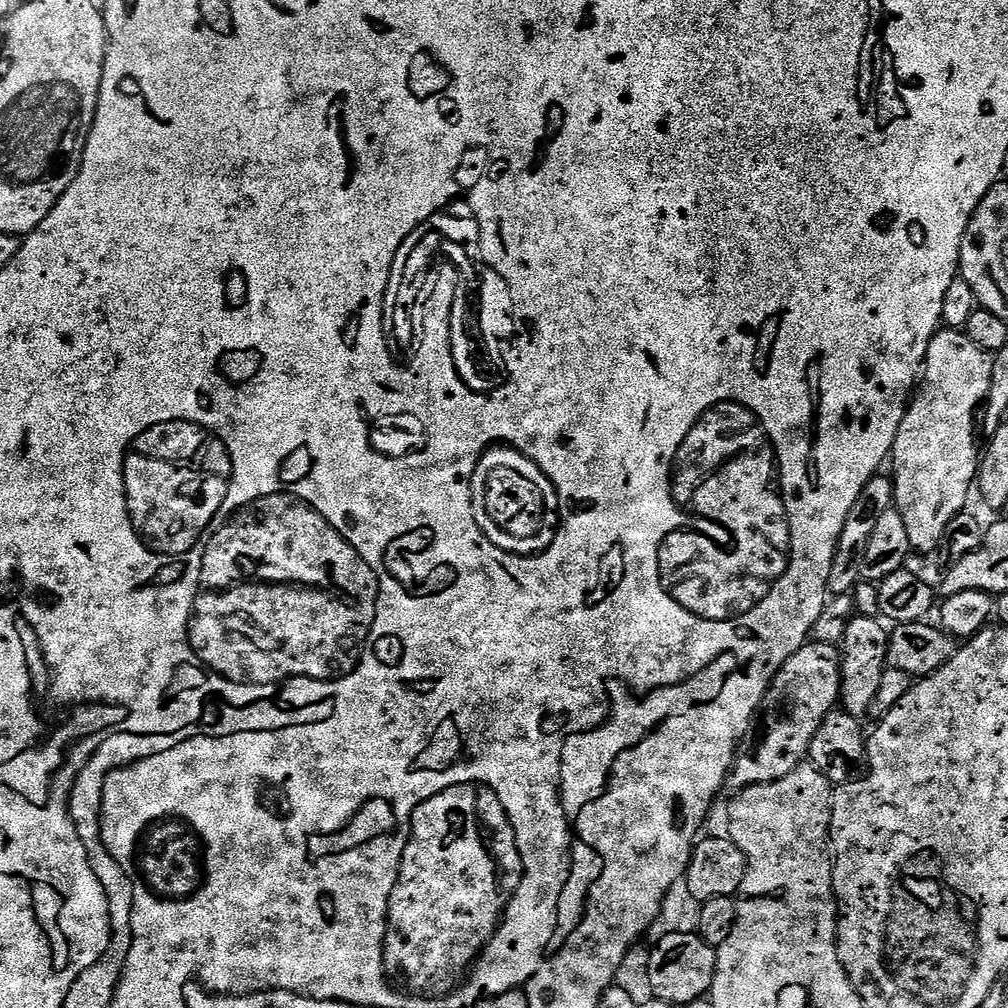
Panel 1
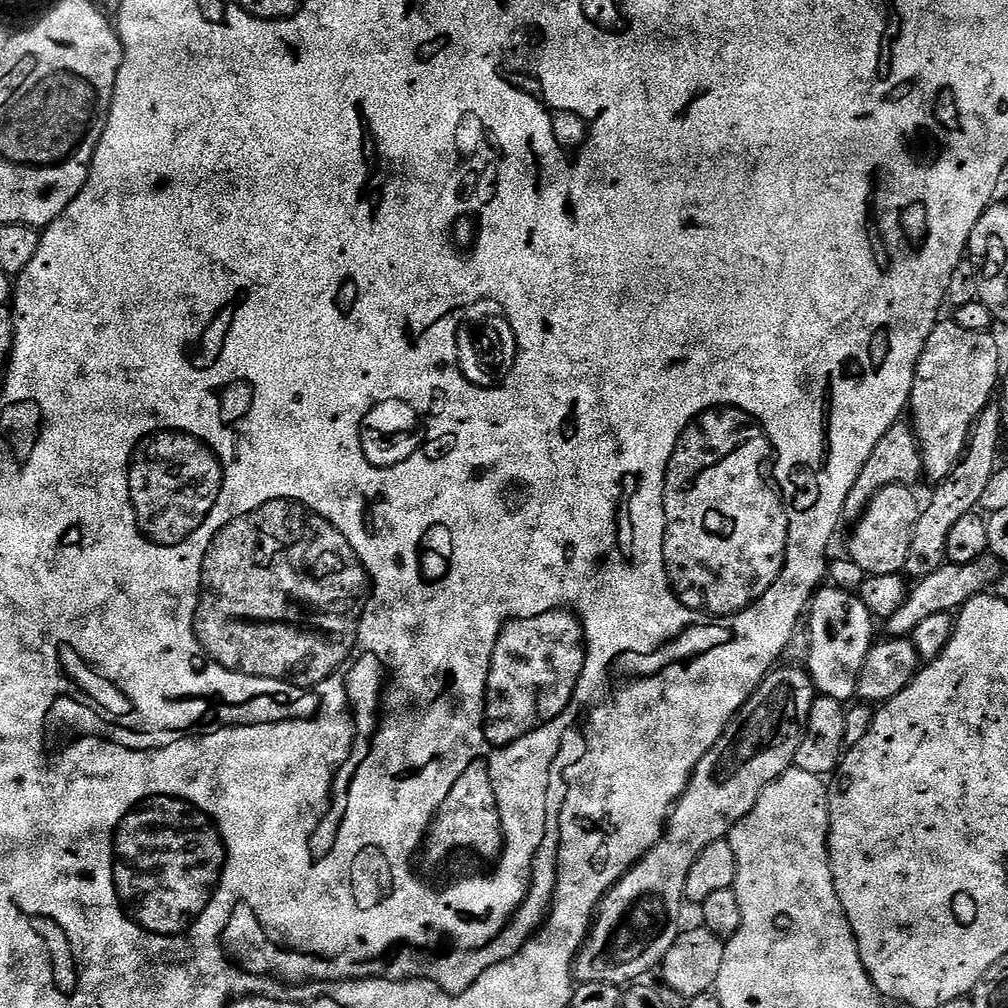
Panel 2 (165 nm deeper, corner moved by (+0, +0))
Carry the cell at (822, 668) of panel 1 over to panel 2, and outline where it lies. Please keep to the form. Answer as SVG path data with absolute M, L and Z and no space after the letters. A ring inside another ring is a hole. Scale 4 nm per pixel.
M780 666L769 672L756 693L744 703L735 720L728 723L728 728L720 735L718 742L714 742L714 746L702 758L702 762L692 772L686 790L672 809L672 815L664 825L664 833L659 842L600 901L592 929L576 956L574 976L579 983L610 982L628 986L647 977L644 975L663 961L666 950L674 946L682 931L680 911L686 908L686 874L690 874L690 866L698 862L698 854L702 854L702 850L706 850L710 842L725 839L728 831L739 820L746 818L750 810L754 810L762 790L766 790L770 782L774 782L795 765L798 746L804 737L804 729L808 726L810 708L818 693L811 676L803 667L784 667Z

